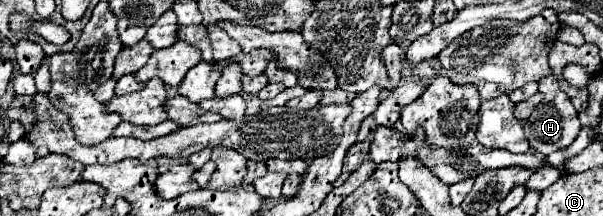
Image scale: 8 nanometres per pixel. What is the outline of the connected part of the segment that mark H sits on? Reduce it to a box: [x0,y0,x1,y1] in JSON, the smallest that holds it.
[526,74,580,156]

